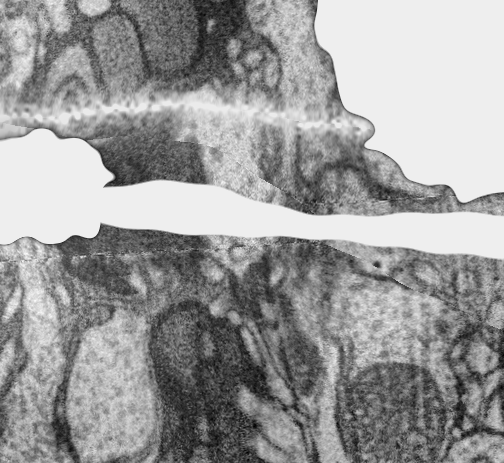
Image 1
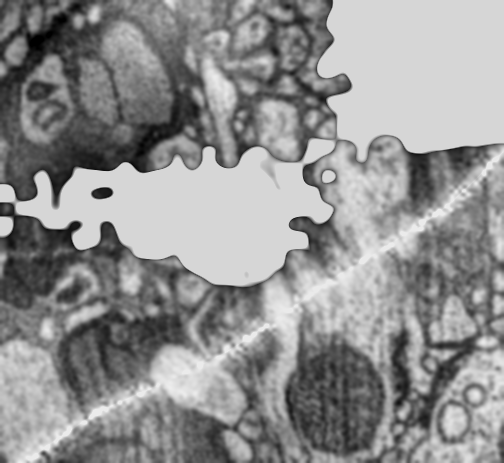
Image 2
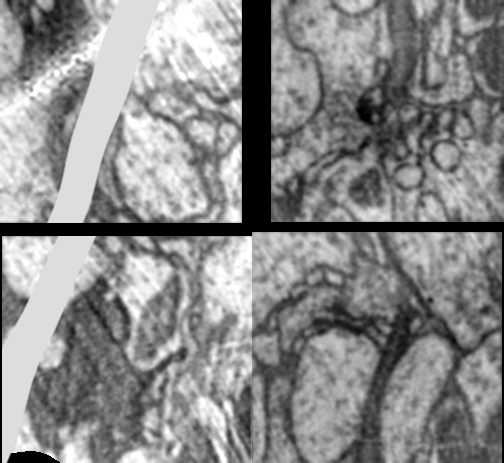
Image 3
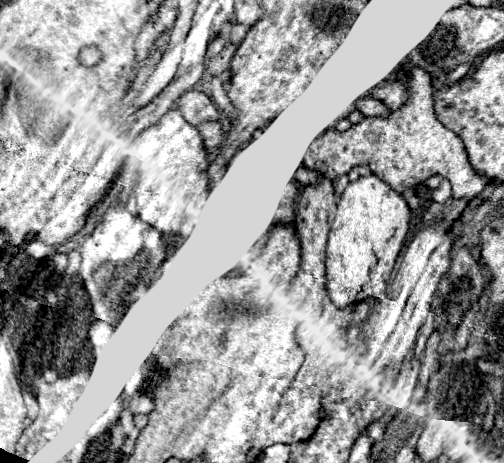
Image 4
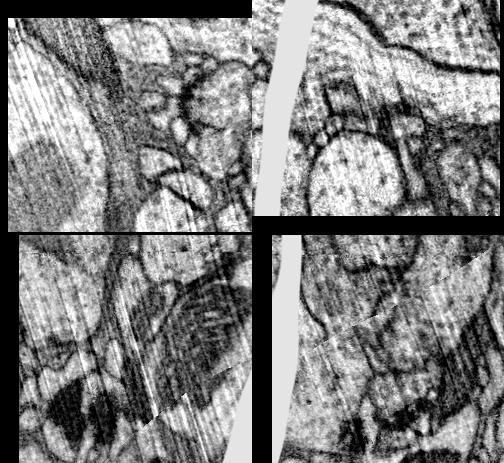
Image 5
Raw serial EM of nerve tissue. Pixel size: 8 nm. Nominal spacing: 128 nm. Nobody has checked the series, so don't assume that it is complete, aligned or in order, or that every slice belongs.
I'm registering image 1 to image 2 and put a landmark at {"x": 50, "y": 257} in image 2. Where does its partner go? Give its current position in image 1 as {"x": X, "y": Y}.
{"x": 131, "y": 256}

